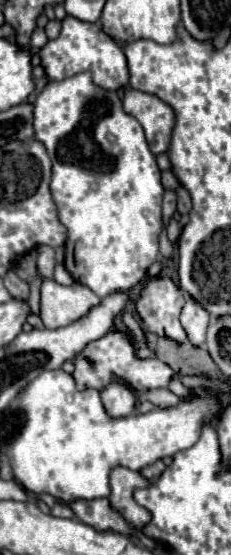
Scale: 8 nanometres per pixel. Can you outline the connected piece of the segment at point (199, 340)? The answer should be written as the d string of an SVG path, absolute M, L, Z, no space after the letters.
M187 297L185 305L183 305L183 311L181 311L181 325L183 325L191 345L195 345L195 347L205 345L207 323L209 323L209 313L197 301Z

